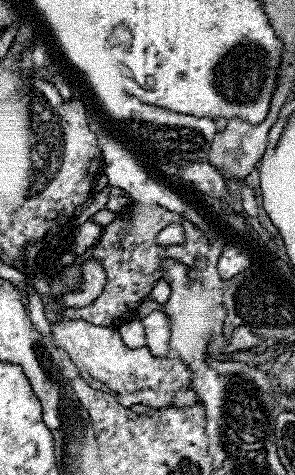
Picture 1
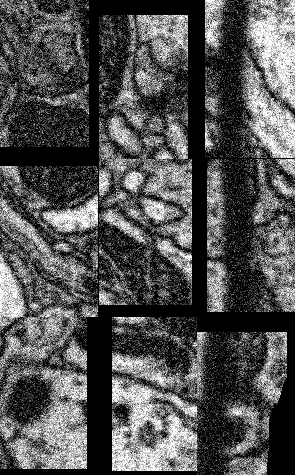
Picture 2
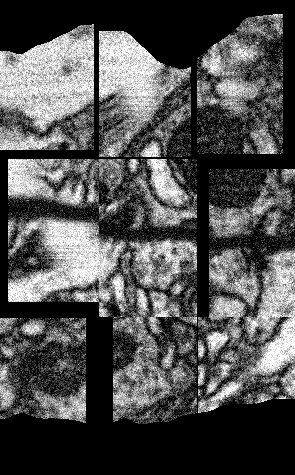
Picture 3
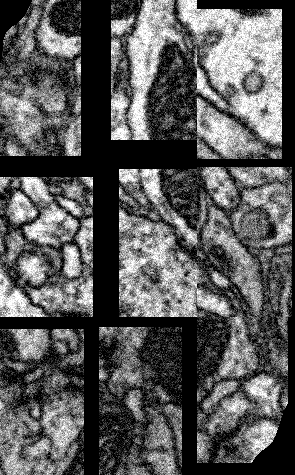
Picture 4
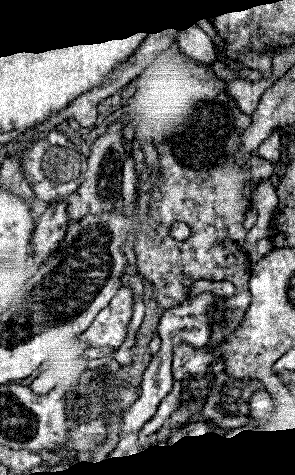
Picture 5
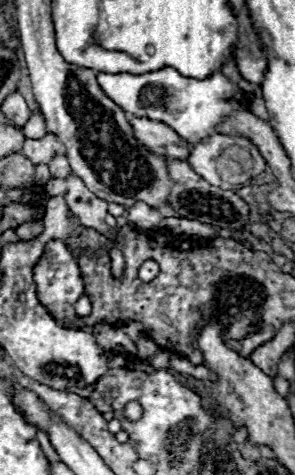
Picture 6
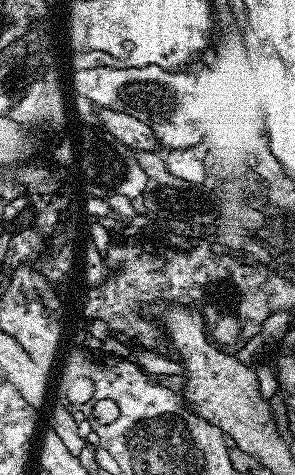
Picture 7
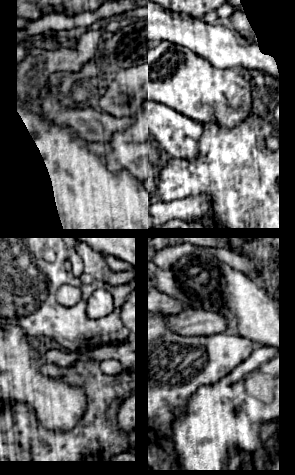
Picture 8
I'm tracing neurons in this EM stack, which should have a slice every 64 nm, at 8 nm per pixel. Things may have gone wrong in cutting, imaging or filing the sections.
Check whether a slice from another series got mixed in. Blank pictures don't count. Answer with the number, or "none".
none

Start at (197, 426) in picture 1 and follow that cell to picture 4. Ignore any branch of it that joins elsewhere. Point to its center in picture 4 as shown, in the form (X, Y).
(1, 422)

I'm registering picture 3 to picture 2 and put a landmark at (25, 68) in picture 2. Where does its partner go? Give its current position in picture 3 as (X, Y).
(274, 94)

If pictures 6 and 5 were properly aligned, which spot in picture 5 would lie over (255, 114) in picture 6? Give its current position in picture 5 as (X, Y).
(8, 152)

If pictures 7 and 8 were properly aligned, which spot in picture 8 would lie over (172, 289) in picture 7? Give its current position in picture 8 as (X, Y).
(70, 434)

